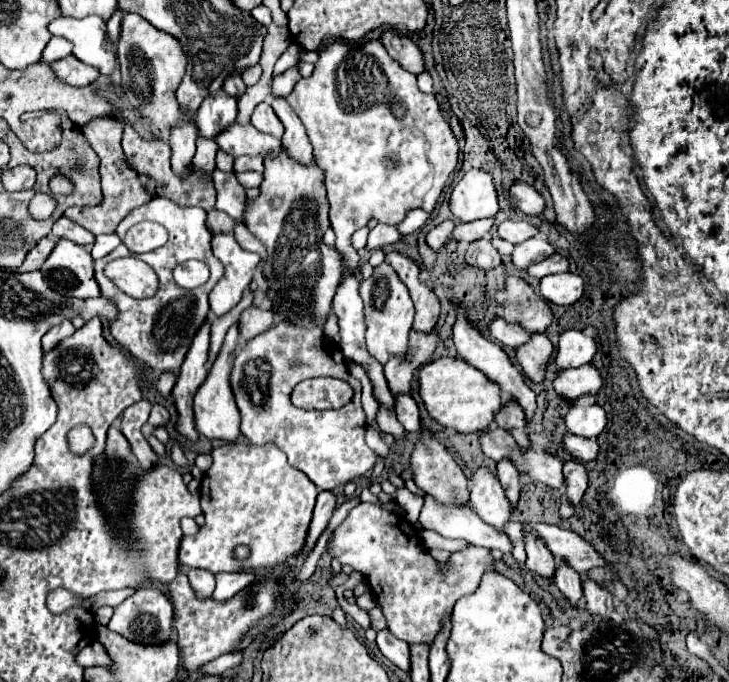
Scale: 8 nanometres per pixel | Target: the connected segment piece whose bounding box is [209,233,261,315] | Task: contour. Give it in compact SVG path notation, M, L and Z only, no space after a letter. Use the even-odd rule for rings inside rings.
M233 233L213 235L211 247L213 255L225 265L225 275L211 289L209 305L213 315L223 315L239 303L241 293L249 287L261 257L257 253L241 249Z

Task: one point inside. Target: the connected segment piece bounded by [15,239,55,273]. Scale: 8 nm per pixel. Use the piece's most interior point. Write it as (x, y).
(35, 257)

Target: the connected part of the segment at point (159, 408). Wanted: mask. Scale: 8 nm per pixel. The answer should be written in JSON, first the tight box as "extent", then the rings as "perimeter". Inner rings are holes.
{"extent":[149,403,169,427],"perimeter":[[[155,403],[155,405],[153,405],[153,409],[151,409],[149,423],[151,423],[153,427],[159,427],[159,425],[165,425],[165,423],[167,423],[167,419],[169,419],[169,413],[167,413],[167,409],[165,409],[163,405]]]}

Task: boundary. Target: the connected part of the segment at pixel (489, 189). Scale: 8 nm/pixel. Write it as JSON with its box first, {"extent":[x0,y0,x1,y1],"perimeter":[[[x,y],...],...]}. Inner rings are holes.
{"extent":[449,169,499,223],"perimeter":[[[471,169],[451,191],[449,207],[451,213],[463,223],[493,217],[499,211],[499,205],[491,175]]]}

